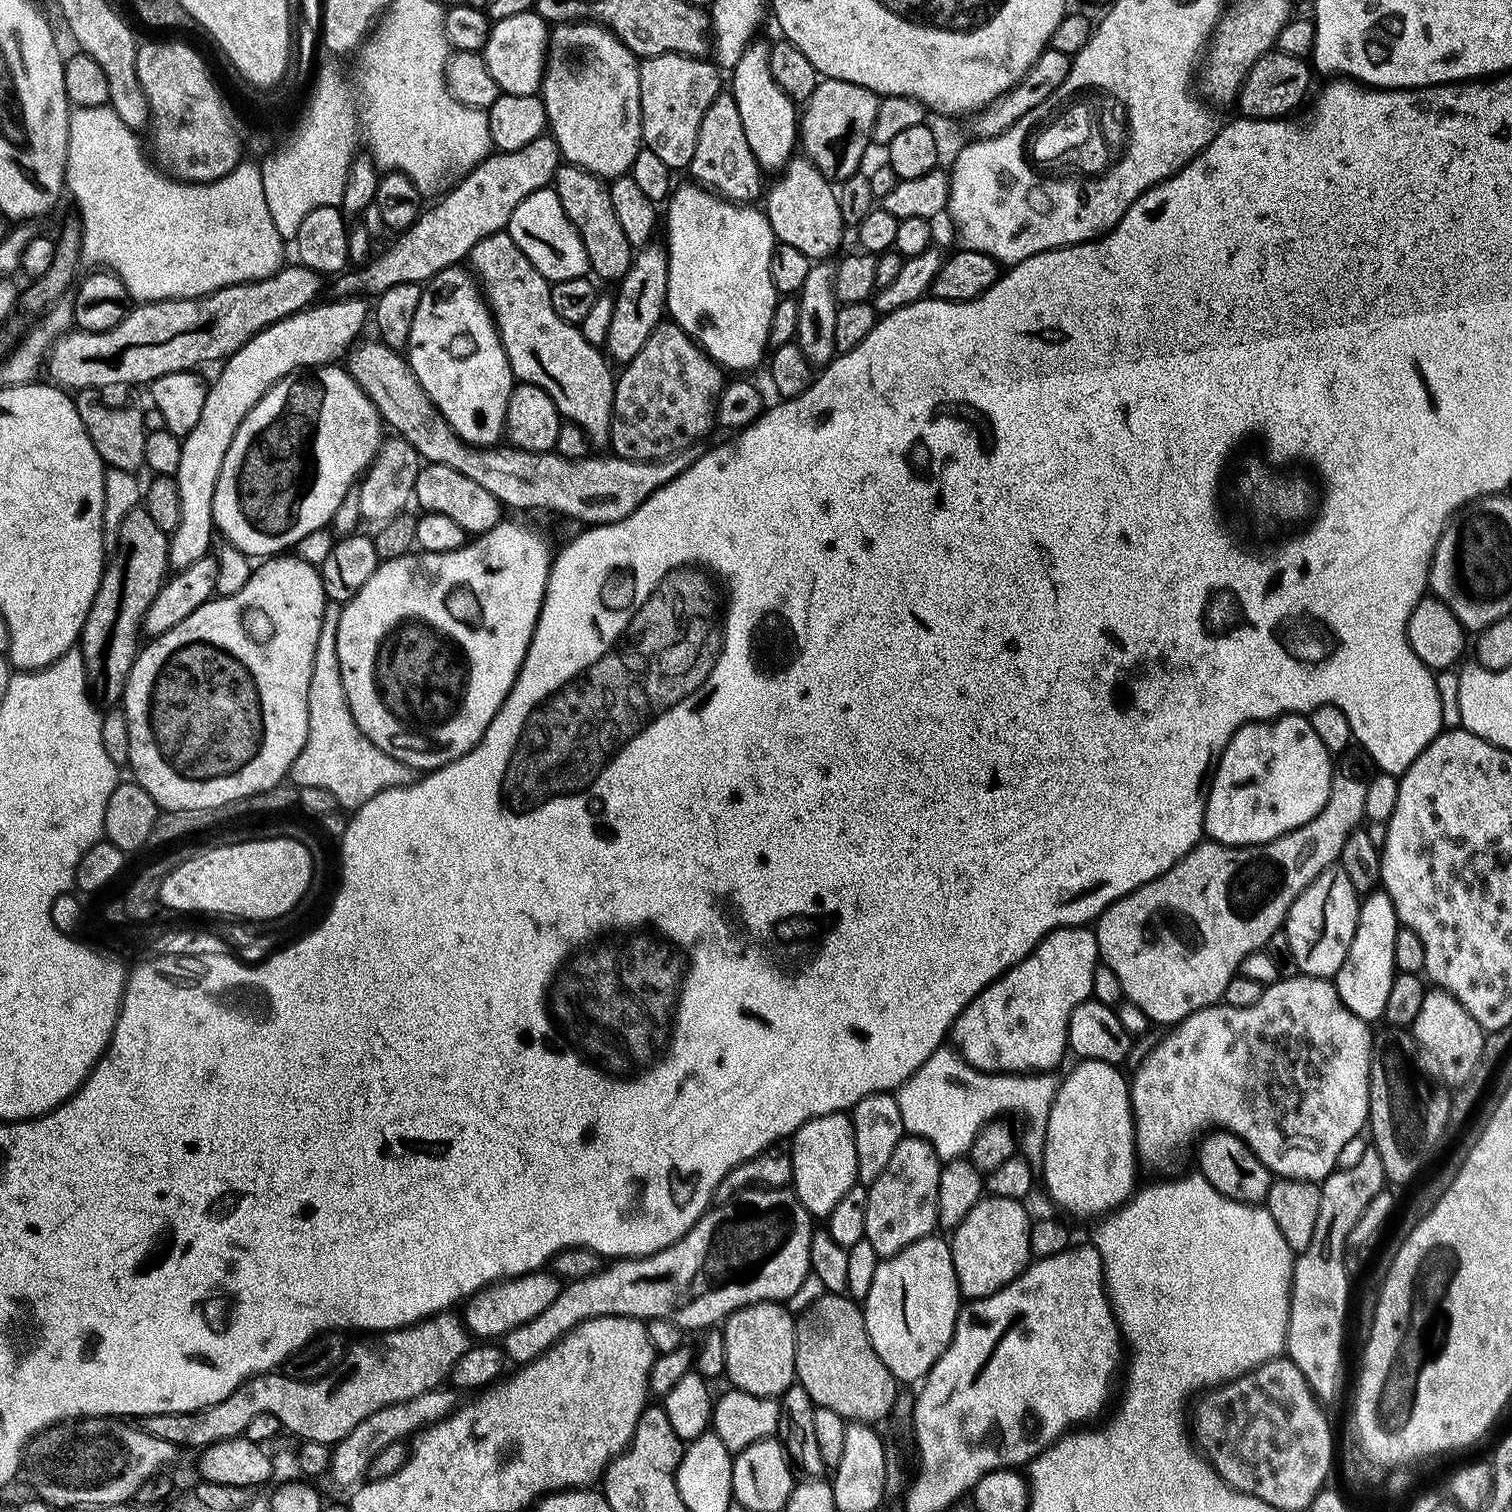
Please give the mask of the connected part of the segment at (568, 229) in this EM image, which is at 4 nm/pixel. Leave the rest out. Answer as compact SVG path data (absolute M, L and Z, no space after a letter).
M551 187L538 189L518 202L506 231L512 235L522 254L526 254L526 258L530 258L532 265L550 282L589 275L582 238L578 230L574 230L570 218L566 218L566 210L562 210L562 202L558 202L558 194Z

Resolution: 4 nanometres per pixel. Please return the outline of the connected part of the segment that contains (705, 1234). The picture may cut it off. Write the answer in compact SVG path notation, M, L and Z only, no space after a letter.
M756 1186L751 1190L745 1190L726 1204L709 1207L708 1211L700 1217L699 1222L683 1238L676 1240L670 1246L651 1252L648 1256L613 1259L600 1272L596 1272L592 1276L583 1277L581 1280L567 1281L561 1287L558 1298L554 1298L554 1302L550 1302L550 1306L546 1306L546 1310L542 1310L542 1314L536 1315L535 1318L530 1318L530 1322L522 1322L522 1326L514 1326L514 1330L510 1330L503 1336L502 1351L511 1363L513 1360L513 1365L523 1366L534 1362L543 1352L550 1350L567 1332L574 1330L582 1322L593 1320L599 1316L629 1316L635 1320L645 1322L650 1320L669 1320L678 1325L681 1330L689 1330L688 1328L707 1330L724 1322L729 1315L740 1308L749 1307L751 1304L757 1304L760 1301L787 1302L790 1294L794 1294L794 1290L798 1290L798 1286L802 1286L802 1278L806 1278L810 1274L810 1238L814 1231L814 1225L812 1224L814 1224L814 1217L808 1213L806 1206L802 1206L802 1202L797 1198L795 1192L788 1188Z

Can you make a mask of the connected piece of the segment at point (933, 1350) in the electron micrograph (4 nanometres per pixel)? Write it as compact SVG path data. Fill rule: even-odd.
M931 1234L905 1246L893 1256L881 1259L878 1270L874 1270L874 1282L870 1294L862 1301L865 1328L869 1341L886 1364L890 1374L899 1382L905 1380L923 1381L928 1371L948 1348L956 1329L956 1319L962 1307L958 1278L952 1261L952 1245L939 1234Z

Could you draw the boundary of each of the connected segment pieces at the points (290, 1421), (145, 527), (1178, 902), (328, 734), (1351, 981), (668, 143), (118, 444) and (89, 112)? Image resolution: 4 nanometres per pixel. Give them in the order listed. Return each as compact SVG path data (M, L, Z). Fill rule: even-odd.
M455 1311L437 1312L435 1316L428 1316L416 1324L409 1324L406 1328L392 1328L388 1332L377 1332L367 1338L360 1338L356 1345L345 1351L334 1374L319 1380L298 1380L283 1371L273 1370L261 1372L259 1376L249 1376L243 1384L237 1386L229 1396L222 1398L222 1402L214 1402L214 1406L206 1406L197 1412L179 1412L178 1414L150 1414L139 1417L138 1426L146 1434L159 1440L171 1440L177 1446L185 1444L188 1448L203 1450L210 1445L243 1436L246 1422L254 1418L254 1414L274 1414L278 1418L281 1429L285 1433L293 1432L297 1441L318 1442L327 1446L335 1446L368 1415L382 1410L388 1404L406 1402L417 1398L424 1391L441 1387L449 1379L452 1368L462 1354L470 1346L470 1333L464 1327L461 1317L455 1316Z
M143 506L130 510L121 522L115 553L107 561L104 579L78 641L78 651L84 655L88 686L97 701L112 704L123 697L124 684L142 644L144 615L170 572L169 539L169 533L158 530L154 518L150 518Z
M1353 754L1335 761L1332 785L1326 806L1310 822L1290 830L1269 844L1219 844L1205 839L1192 848L1170 870L1138 886L1130 894L1115 900L1094 921L1096 951L1099 959L1114 970L1122 982L1124 1000L1138 1006L1153 1025L1175 1026L1198 1010L1219 1004L1224 991L1242 966L1246 954L1263 949L1270 934L1281 931L1293 902L1318 874L1333 867L1346 846L1346 838L1365 823L1366 786L1370 772Z
M328 600L322 614L322 630L318 630L318 650L314 650L314 666L310 670L308 691L308 733L306 742L292 763L290 780L297 789L322 786L334 794L337 805L355 810L378 794L391 788L407 788L418 779L417 769L386 754L354 722L342 687L342 670L338 666L338 618L342 605Z
M1373 890L1361 899L1358 910L1358 922L1354 930L1354 938L1346 950L1346 958L1334 977L1334 983L1342 1002L1358 1018L1369 1022L1379 1021L1386 1010L1386 997L1390 994L1390 986L1396 977L1394 962L1394 942L1398 938L1398 930L1402 927L1396 916L1394 902L1390 902L1388 893Z
M667 52L650 56L639 61L640 65L640 125L642 126L643 147L654 150L662 162L673 170L687 169L694 158L694 146L698 146L698 126L702 126L702 114L706 106L722 91L720 72L711 64L711 59L699 56L683 56Z
M100 385L93 388L81 388L75 393L74 399L78 418L82 418L82 426L86 426L86 434L90 434L90 442L94 442L94 450L103 458L109 469L126 471L133 474L139 473L139 468L145 467L144 451L146 450L146 438L148 432L143 426L143 414L145 405L140 405L136 397L137 389L133 385Z
M112 107L78 108L68 118L68 157L64 163L64 182L67 195L72 195L74 206L80 211L82 218L81 261L88 266L99 266L101 269L112 271L126 286L129 297L133 301L154 301L174 299L194 299L199 296L208 296L220 288L230 284L250 283L254 280L266 279L283 267L285 263L284 248L286 242L278 234L270 217L269 206L266 204L266 190L262 190L262 174L260 164L241 162L230 174L213 184L186 184L182 180L173 180L171 176L160 171L155 163L140 149L136 141L137 133L129 129L119 118Z

